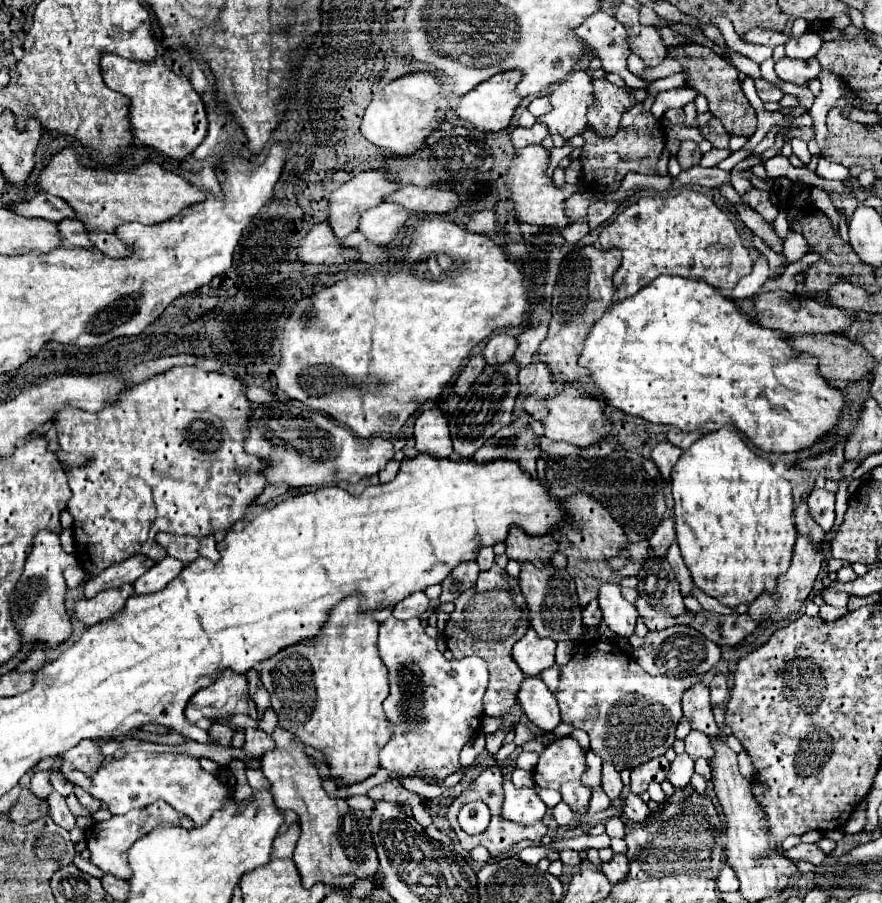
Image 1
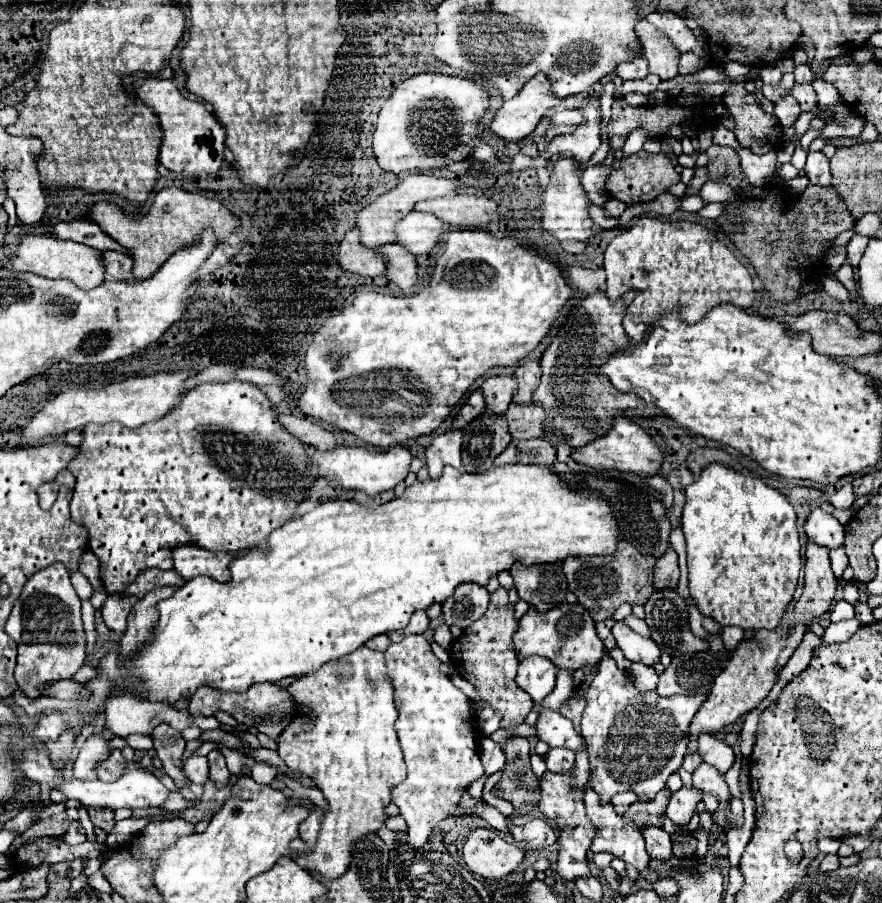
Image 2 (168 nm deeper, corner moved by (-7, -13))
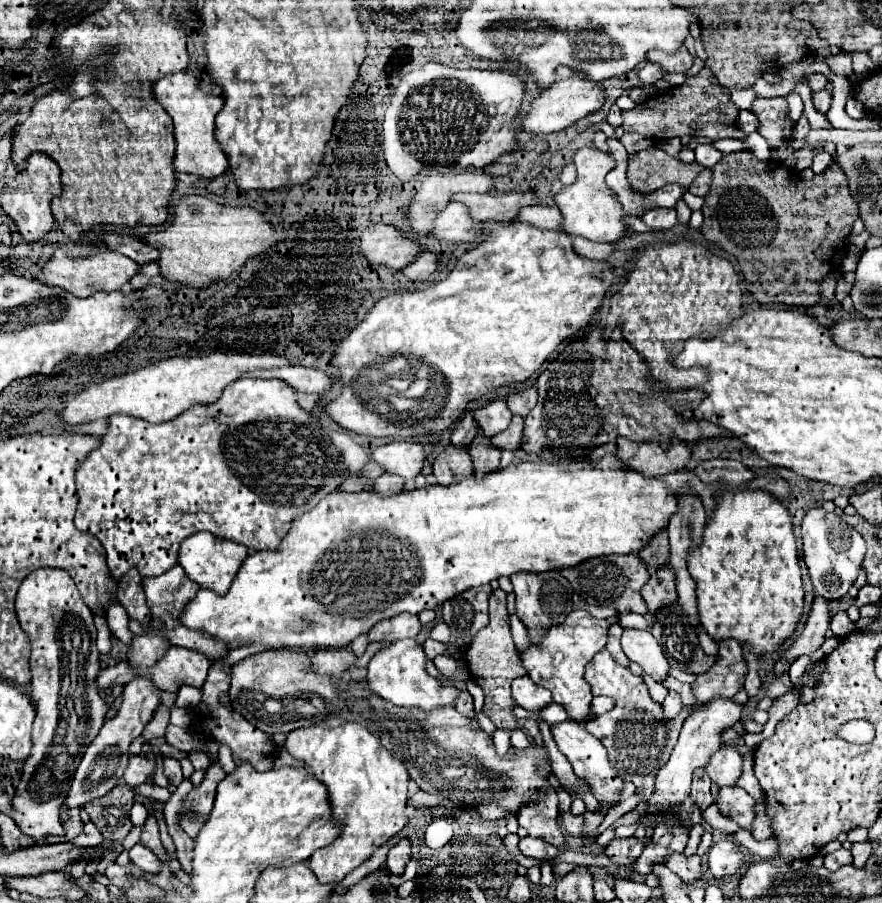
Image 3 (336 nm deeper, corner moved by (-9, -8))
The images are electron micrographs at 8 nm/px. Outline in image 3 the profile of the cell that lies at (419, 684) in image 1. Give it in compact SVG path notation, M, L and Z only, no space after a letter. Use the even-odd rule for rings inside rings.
M414 639L396 641L388 649L382 649L372 657L368 665L368 685L374 693L400 707L418 707L422 711L432 711L436 707L454 705L460 691L456 687L440 685L434 677L426 673L424 665L426 665L426 655L420 643L416 643Z

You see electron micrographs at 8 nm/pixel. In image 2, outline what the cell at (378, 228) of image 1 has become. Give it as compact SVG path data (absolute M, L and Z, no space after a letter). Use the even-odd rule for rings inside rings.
M412 212L396 222L394 234L396 244L404 246L414 256L428 254L436 242L442 240L442 232L446 224L440 222L436 216L426 212Z

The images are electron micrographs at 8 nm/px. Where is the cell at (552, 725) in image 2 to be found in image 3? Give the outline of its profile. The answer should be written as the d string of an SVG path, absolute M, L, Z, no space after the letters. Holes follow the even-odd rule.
M564 721L564 723L558 723L558 725L552 725L552 735L554 735L554 741L558 743L558 749L570 761L574 773L580 779L590 781L590 789L592 789L594 797L598 799L598 803L600 805L616 805L620 801L618 795L624 789L624 781L620 779L618 771L610 765L604 745L598 739L594 739L580 723L574 725L574 721Z

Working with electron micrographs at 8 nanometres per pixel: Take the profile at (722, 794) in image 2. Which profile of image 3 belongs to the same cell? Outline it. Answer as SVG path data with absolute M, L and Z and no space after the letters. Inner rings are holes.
M740 787L720 789L716 805L724 817L730 817L740 827L752 831L752 821L756 817L756 811L754 811L756 799L750 797L744 789L740 789Z

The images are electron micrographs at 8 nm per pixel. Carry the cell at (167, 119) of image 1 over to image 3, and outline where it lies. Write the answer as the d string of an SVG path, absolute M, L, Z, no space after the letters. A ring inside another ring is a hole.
M186 71L162 77L154 85L154 93L156 93L156 99L162 103L162 107L168 111L168 115L174 121L174 137L176 137L174 167L176 171L194 173L206 179L220 177L228 167L228 159L226 159L224 149L214 137L214 127L216 127L214 117L222 109L224 97L202 91L196 77Z

